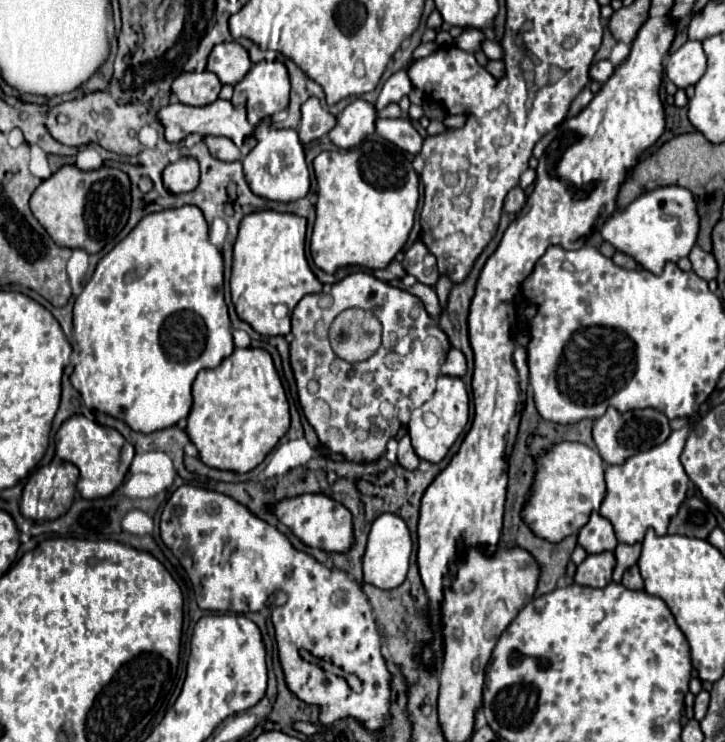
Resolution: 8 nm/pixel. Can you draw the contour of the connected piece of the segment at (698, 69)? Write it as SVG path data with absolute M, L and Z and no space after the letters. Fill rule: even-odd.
M687 41L681 49L669 55L665 65L665 75L675 83L677 89L687 89L695 85L707 69L707 57L703 53L701 41Z

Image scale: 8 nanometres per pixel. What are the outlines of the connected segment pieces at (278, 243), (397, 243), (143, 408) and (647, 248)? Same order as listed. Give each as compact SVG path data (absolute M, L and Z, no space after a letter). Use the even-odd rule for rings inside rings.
M255 211L245 215L239 225L239 235L233 245L233 273L231 273L231 299L235 305L235 311L241 321L247 321L257 333L275 337L275 335L287 335L291 331L291 311L293 307L309 293L321 293L323 285L317 281L313 271L309 269L307 257L305 257L305 219L297 217L293 213L279 213L279 211ZM283 305L287 307L287 313L279 315L275 309Z
M363 141L359 147L349 151L325 151L317 155L313 161L313 171L317 177L317 219L309 251L315 265L325 273L335 273L345 265L359 265L367 269L387 267L391 259L403 249L419 203L419 175L407 159L407 153L383 143Z
M185 205L185 207L179 207L179 209L165 209L165 211L159 211L159 213L149 213L145 215L137 227L119 243L113 247L111 253L107 253L91 281L83 287L81 295L75 299L73 306L73 331L75 331L75 341L79 343L89 343L91 345L91 357L95 361L95 375L93 375L93 389L91 389L91 399L93 399L93 407L97 411L103 411L115 419L121 419L125 421L133 431L141 431L141 433L153 433L153 431L159 431L159 429L165 429L165 427L171 427L175 425L179 419L185 419L191 411L191 385L195 381L195 375L201 371L201 369L211 369L211 367L217 367L225 357L229 357L235 345L233 337L231 337L231 321L229 321L229 313L227 313L227 305L223 301L223 257L221 257L221 251L211 245L209 241L209 235L207 235L209 227L207 227L207 221L201 213L199 207L195 205Z
M659 187L653 191L645 191L625 209L617 209L603 225L601 235L609 241L617 251L631 255L637 263L641 263L651 273L659 275L667 261L679 261L689 255L695 245L699 233L697 219L697 203L689 189L685 187Z

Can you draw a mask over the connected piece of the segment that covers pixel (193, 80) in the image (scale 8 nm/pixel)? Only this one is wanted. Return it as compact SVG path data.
M203 71L203 73L183 73L173 81L171 91L177 95L179 103L183 105L209 105L217 99L221 91L221 83L215 73Z

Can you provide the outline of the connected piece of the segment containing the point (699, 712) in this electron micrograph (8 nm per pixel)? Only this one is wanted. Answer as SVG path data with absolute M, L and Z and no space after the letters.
M701 691L697 697L695 697L695 719L701 721L707 713L707 705L709 705L709 693L707 691Z

